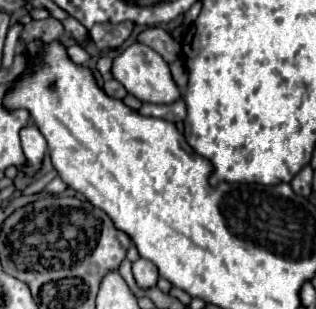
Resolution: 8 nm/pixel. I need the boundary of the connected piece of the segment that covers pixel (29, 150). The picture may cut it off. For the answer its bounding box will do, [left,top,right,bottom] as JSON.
[20,124,46,174]

